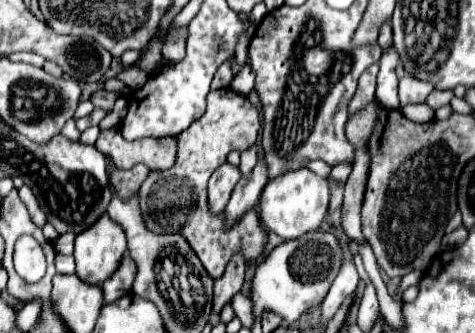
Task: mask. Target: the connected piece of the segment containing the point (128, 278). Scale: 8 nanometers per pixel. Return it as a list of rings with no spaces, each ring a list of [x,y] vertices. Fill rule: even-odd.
[[[127,256],[119,264],[119,270],[115,270],[115,274],[111,278],[107,278],[107,282],[103,282],[103,286],[101,286],[105,302],[109,304],[109,302],[129,294],[131,284],[133,284],[133,276],[135,276],[135,262]]]

